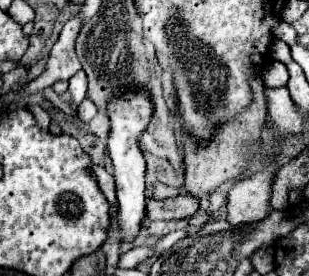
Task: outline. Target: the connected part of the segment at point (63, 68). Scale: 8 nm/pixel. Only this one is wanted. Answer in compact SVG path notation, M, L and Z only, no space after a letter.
M74 16L68 20L60 32L58 42L54 44L45 71L35 80L31 81L27 87L20 90L20 93L31 95L41 91L54 82L60 80L68 81L78 70L80 70L80 60L76 56L75 44L76 36L80 30L80 20Z

